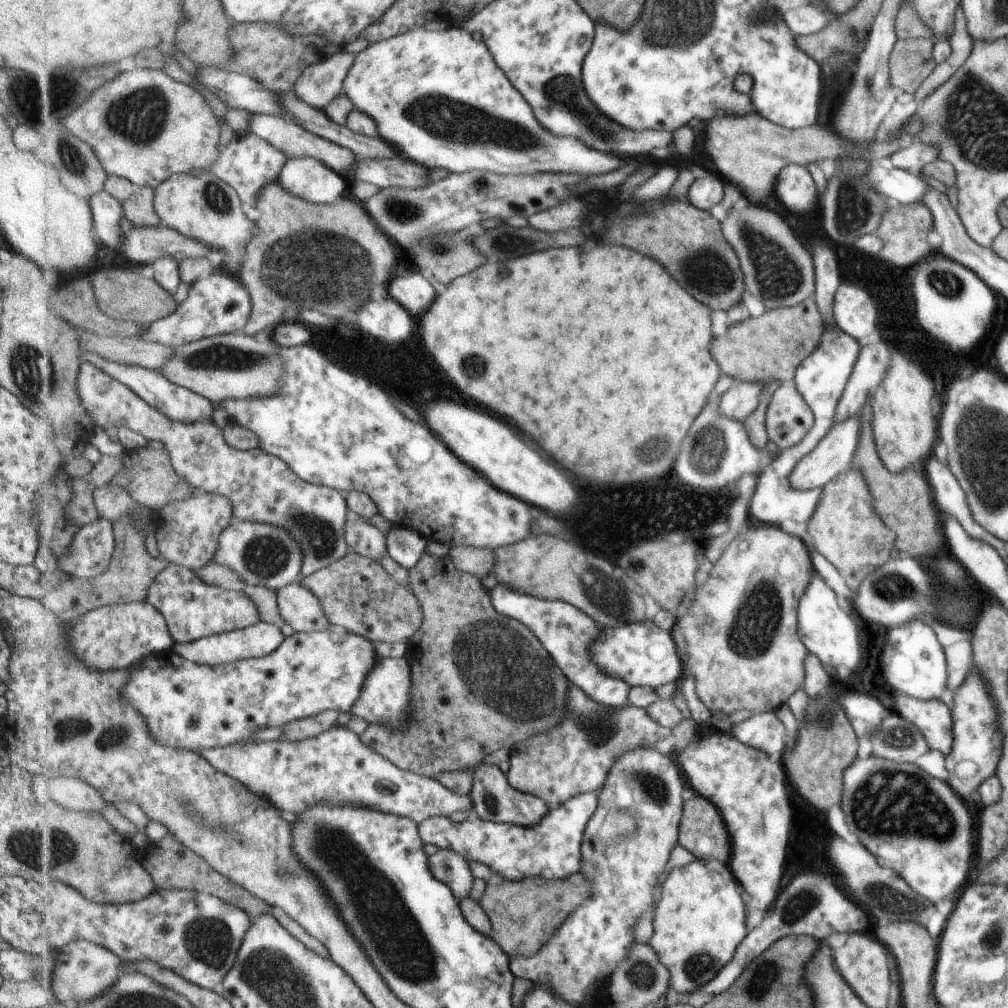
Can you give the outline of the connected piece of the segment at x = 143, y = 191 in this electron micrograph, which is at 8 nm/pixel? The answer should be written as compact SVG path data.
M136 187L135 194L122 202L127 221L135 226L161 226L161 218L155 212L155 189Z

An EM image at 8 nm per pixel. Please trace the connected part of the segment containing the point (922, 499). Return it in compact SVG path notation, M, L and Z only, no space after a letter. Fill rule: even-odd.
M871 401L865 402L859 412L859 440L857 448L851 458L851 466L859 470L859 474L865 478L865 484L869 486L869 492L873 494L873 502L877 504L877 514L885 518L885 526L893 530L897 536L896 548L901 556L911 558L923 558L927 554L933 554L943 546L943 534L941 534L941 516L933 503L931 488L925 482L923 466L907 466L899 474L889 474L879 459L870 430L870 406Z

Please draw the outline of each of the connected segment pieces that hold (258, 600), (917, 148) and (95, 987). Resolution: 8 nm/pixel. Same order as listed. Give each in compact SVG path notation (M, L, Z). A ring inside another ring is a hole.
M249 586L242 590L243 596L251 598L257 608L259 608L259 616L261 621L273 624L281 630L286 626L285 620L280 612L278 592L268 588L267 586Z
M913 140L891 153L890 162L896 169L911 171L913 175L917 175L922 166L936 159L937 146L935 144Z
M77 940L77 942L65 946L65 949L59 952L57 960L58 965L51 981L55 997L61 1003L75 1006L81 1002L95 1000L101 994L105 994L109 988L113 988L113 984L125 972L122 968L123 959L120 956L103 946L85 940Z

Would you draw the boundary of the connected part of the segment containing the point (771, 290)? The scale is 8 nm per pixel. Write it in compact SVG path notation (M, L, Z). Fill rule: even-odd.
M745 196L721 220L720 231L739 259L744 288L765 309L792 307L813 294L813 264L809 252L791 234L781 216L765 206L751 204Z

